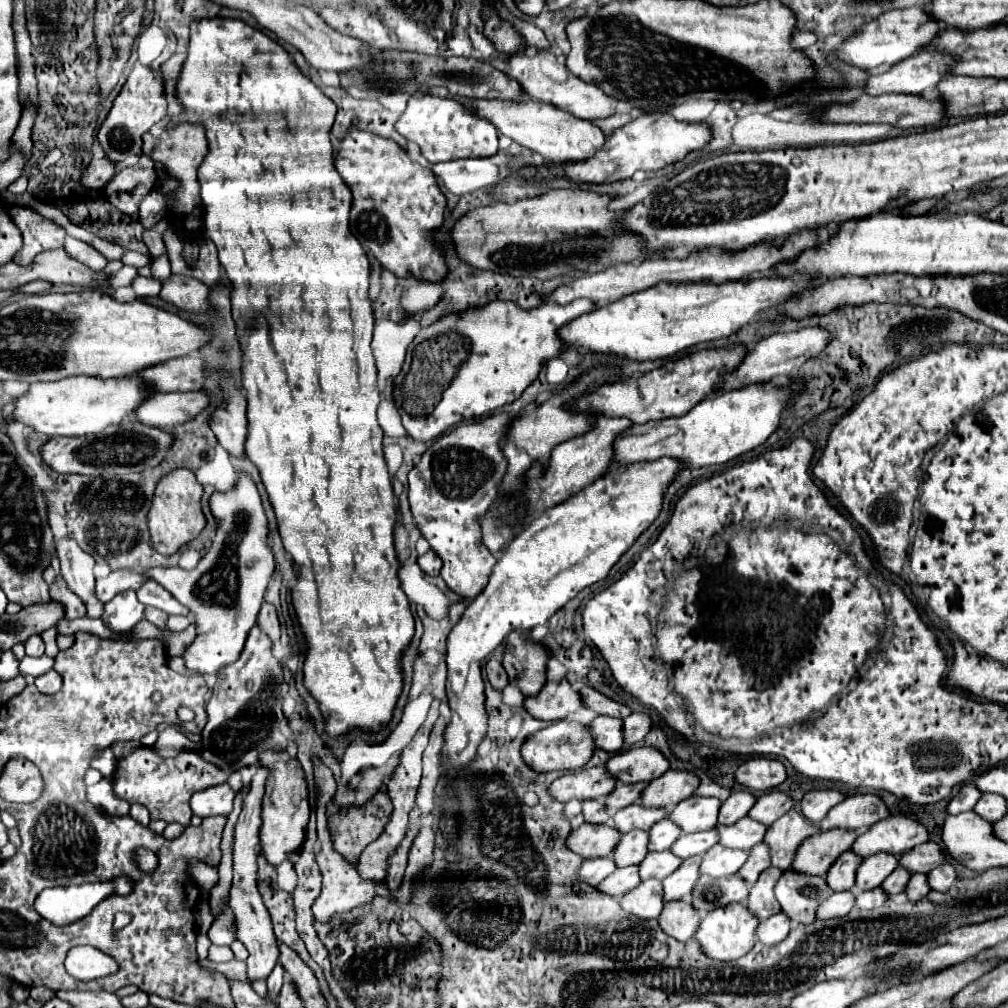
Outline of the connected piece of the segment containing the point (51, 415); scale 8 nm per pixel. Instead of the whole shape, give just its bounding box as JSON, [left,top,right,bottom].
[14,377,144,437]

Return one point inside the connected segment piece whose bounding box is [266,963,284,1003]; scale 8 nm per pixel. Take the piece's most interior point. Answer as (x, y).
(276, 977)

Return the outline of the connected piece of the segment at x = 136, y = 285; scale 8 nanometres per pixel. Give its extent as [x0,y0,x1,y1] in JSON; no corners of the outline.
[132,277,162,299]

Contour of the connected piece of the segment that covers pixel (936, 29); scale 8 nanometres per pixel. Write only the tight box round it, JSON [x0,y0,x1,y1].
[836,7,940,71]

